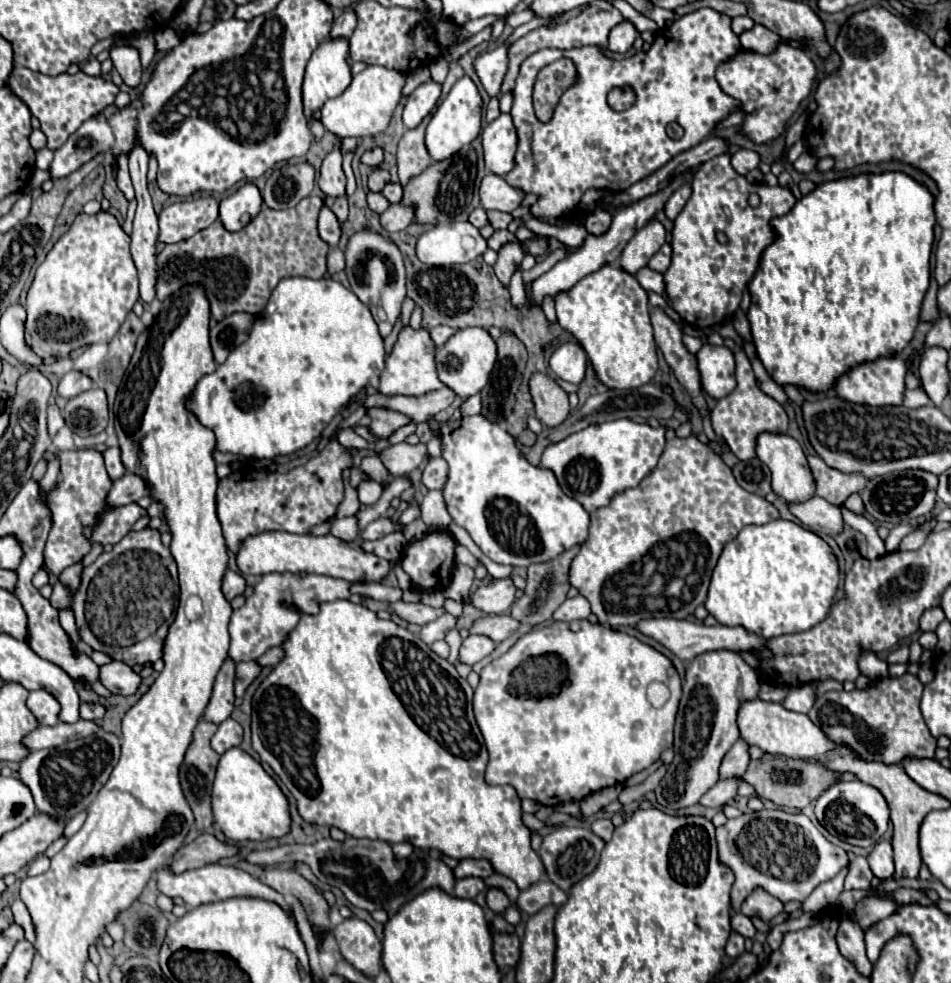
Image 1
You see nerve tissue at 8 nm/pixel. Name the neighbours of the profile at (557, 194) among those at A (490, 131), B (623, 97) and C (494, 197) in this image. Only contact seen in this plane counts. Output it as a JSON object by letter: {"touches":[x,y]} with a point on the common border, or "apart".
{"A":{"touches":[517,143]},"B":{"touches":[625,108]},"C":{"touches":[514,185]}}

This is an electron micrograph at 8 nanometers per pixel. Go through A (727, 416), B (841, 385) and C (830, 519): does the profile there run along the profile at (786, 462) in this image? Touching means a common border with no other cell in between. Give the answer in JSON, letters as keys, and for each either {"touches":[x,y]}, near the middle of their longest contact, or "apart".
{"A":{"touches":[764,431]},"B":"apart","C":{"touches":[800,501]}}

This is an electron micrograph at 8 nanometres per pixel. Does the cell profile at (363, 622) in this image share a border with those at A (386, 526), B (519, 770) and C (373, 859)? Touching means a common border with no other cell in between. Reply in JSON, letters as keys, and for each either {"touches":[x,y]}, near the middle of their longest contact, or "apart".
{"A":"apart","B":{"touches":[487,752]},"C":{"touches":[371,839]}}

